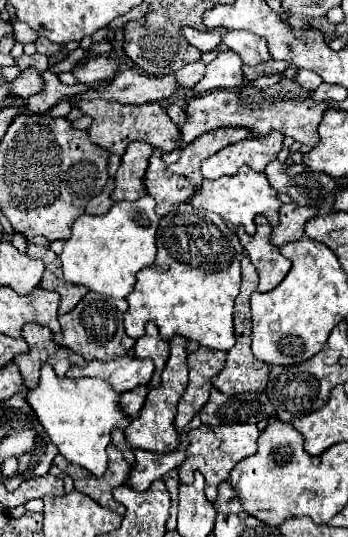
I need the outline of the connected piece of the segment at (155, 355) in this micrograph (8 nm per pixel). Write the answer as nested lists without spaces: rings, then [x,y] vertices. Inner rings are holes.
[[[155,324],[145,326],[145,334],[135,342],[133,352],[135,352],[135,356],[151,358],[155,362],[155,372],[153,372],[153,378],[151,378],[149,386],[159,386],[161,370],[163,370],[163,366],[169,358],[169,344],[165,340],[161,340],[159,330],[157,330]]]

